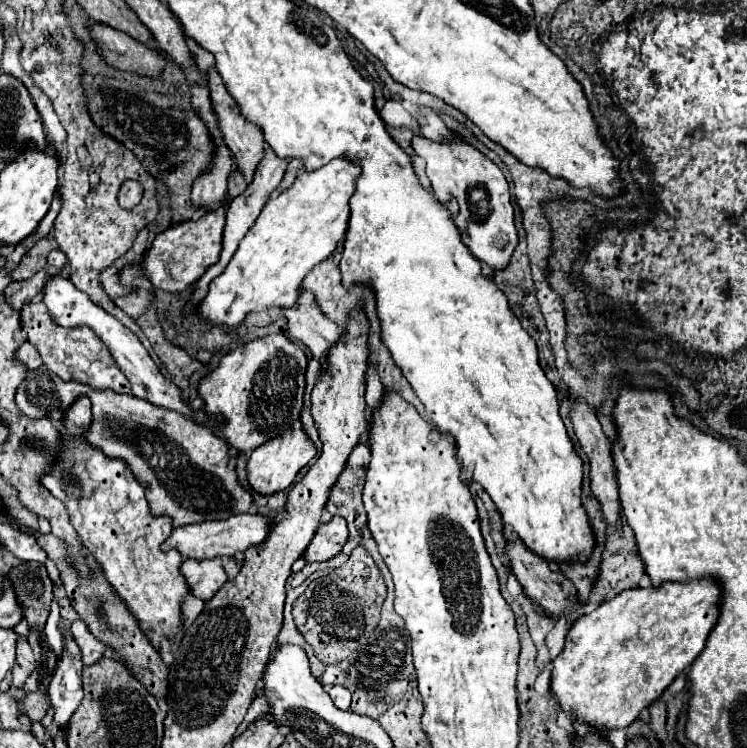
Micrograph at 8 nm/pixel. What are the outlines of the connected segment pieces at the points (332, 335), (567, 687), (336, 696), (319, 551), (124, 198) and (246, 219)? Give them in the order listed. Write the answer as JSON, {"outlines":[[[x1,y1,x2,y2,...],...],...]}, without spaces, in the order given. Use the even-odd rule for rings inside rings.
{"outlines":[[[310,291,300,293,300,301,296,309,284,309,288,319,288,333,294,341,306,345,312,355,322,363,324,355,328,355,328,347,340,339,340,329,324,317,318,309]],[[710,579,692,581,688,585,664,583,658,589,636,587,622,591,612,601,606,601,592,613,580,617,566,635,564,651,552,659,550,691,558,707,594,731,600,731,600,727,606,731,628,727,640,711,650,707,674,677,688,669,700,655,718,617,718,599,720,587]],[[334,685,334,687,328,691,328,695,332,697,332,703,334,703,336,707,340,707,340,709,344,709,344,711,350,709,350,691,348,691,346,687]],[[332,517,330,521,320,523,314,539,310,541,310,547,304,551,302,557,306,559,306,563,328,561,342,551,346,539,348,539,346,521,342,517]],[[132,179,124,181,124,185,118,191,118,203,120,203,120,207,132,209,132,207,136,207,140,203,140,199,142,199,142,185,136,183,136,181,132,181]],[[268,149,268,151,266,151,266,157,258,163,256,175,254,175,252,183,248,185,248,189,246,189,242,195,238,195,236,199,232,199,232,203,230,203,230,207,228,207,228,211,226,211,226,227,224,227,224,239,222,239,220,259,218,259,218,263,214,263,212,267,208,267,208,271,196,281,196,303,200,303,200,301,206,297,206,293,208,293,208,283,210,283,216,275,220,275,220,273,226,269,226,265,230,263,234,251,238,249,238,243,240,243,240,241,244,239,244,235,254,227,256,219,260,217,260,211,264,209,264,203,268,203,270,195,278,189,286,165,288,165,288,161,278,159,278,157]]]}

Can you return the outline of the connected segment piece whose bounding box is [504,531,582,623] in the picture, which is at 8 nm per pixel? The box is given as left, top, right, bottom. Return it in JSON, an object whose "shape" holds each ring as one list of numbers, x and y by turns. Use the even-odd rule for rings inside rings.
{"shape":[[504,531,504,535,506,535,506,555,508,555,508,561,510,561,510,569,518,577,518,581,522,585,522,591,532,601,540,603,540,607,546,609,550,615,554,615,554,617,566,615,568,623,574,623,580,617,580,613,582,613,582,605,576,599,574,585,556,567,552,571,550,563,546,559,540,559,534,551,530,551,528,547,524,547,524,541,520,537,514,539,514,535,510,535,506,531]]}

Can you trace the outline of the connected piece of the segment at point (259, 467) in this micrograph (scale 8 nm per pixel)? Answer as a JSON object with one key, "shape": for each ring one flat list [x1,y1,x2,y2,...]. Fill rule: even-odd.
{"shape":[[302,429,286,431,282,433,282,439,276,437,252,451,248,465,246,465,246,481,260,495,274,495,278,491,288,489,294,483,298,471,306,467,314,455,316,455,316,447]]}

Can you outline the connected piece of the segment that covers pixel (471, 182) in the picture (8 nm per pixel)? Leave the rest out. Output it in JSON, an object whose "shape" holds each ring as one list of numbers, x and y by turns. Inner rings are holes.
{"shape":[[418,133,416,139,412,139,412,149,426,161,426,175,436,197,440,201,448,201,450,197,458,201,460,213,456,217,456,225,462,231,464,245,488,267,504,269,518,243,518,235,514,227,514,209,510,203,508,181,500,167,476,147,468,145,468,141,460,135,452,135,448,141,432,141]]}

